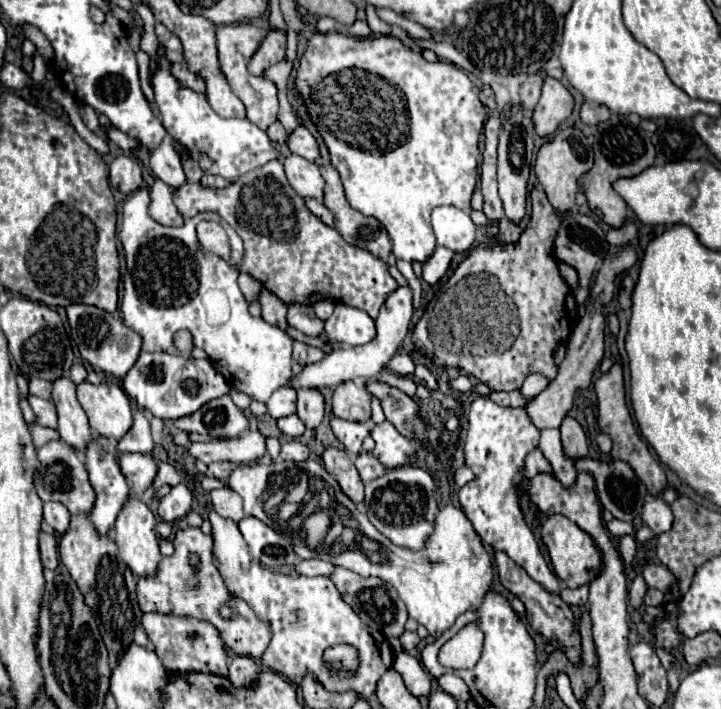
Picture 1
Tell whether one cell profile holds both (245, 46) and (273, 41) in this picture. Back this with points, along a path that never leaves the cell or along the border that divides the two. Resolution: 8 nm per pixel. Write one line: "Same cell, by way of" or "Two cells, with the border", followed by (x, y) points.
Two cells, with the border (264, 77), (259, 78), (251, 75), (248, 72), (247, 65), (254, 52), (257, 52), (265, 31)

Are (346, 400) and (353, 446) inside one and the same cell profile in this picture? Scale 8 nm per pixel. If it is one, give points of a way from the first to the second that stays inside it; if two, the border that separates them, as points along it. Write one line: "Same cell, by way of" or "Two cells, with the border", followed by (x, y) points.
Two cells, with the border (333, 417), (338, 417), (342, 420), (349, 420), (352, 422), (359, 422), (367, 426), (370, 426)

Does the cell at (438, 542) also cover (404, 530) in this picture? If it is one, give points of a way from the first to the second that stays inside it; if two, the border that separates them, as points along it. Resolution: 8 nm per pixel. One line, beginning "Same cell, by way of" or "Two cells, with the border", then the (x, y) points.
Two cells, with the border (373, 525), (392, 544), (418, 551), (427, 546), (428, 538), (430, 538), (431, 533), (435, 532), (436, 514), (441, 504)

